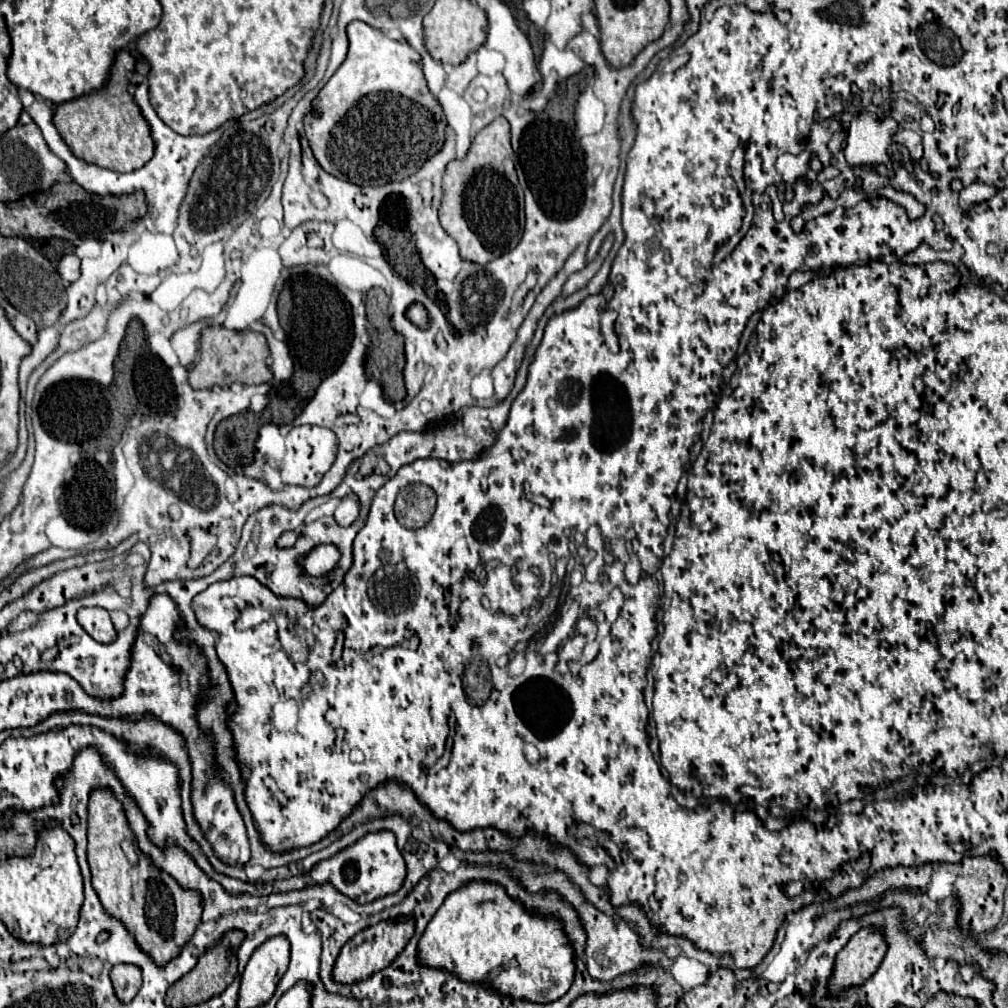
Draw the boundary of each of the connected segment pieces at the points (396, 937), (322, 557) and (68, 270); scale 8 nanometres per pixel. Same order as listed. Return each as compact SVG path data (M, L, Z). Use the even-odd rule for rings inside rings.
M407 917L407 919L397 919L397 921L379 921L377 925L371 925L363 931L359 931L355 937L351 937L333 967L333 975L335 979L339 979L339 983L357 983L359 979L367 979L367 975L373 975L375 971L381 971L383 967L391 965L393 959L405 949L405 945L409 943L409 939L415 933L415 919Z
M317 545L313 547L305 557L299 559L303 573L311 575L311 577L319 577L319 575L327 575L339 561L339 549L335 545Z
M63 255L59 259L59 267L57 267L59 275L63 281L75 281L79 279L79 259L75 255Z

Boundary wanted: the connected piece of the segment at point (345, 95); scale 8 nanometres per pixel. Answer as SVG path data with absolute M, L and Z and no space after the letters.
M351 21L345 31L349 39L347 57L315 97L313 111L303 117L305 135L317 163L337 179L355 185L385 185L389 181L401 181L413 175L429 155L443 147L445 115L437 99L427 91L423 69L419 67L419 53L413 47L385 37L363 21Z

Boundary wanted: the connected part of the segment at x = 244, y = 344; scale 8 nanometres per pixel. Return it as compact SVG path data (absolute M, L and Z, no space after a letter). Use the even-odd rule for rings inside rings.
M209 325L201 331L199 337L199 361L191 365L189 369L189 385L193 389L211 389L213 385L223 387L223 375L225 385L229 383L241 383L241 385L259 385L273 379L269 367L267 367L269 347L263 333L255 331L233 331L225 329L223 325Z

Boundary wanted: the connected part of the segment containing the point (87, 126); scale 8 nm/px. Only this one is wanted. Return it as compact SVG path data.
M117 51L109 79L101 89L55 105L53 123L75 157L119 173L139 169L143 167L143 163L147 163L147 159L151 159L151 135L147 131L145 119L139 115L139 107L135 107L135 101L129 93L133 69L133 57L127 51Z

